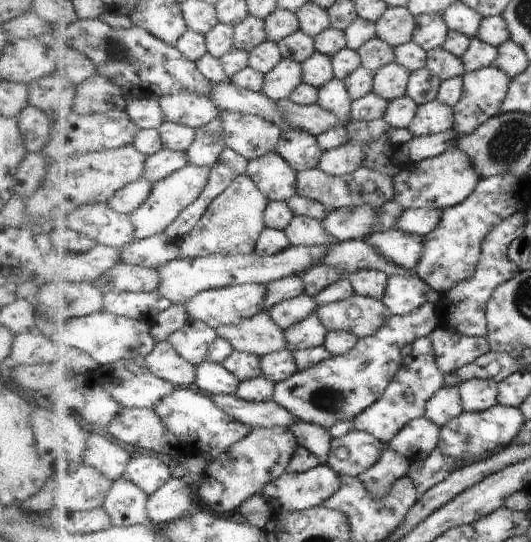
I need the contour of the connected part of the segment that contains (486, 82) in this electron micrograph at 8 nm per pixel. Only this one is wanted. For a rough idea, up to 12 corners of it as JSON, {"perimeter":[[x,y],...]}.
{"perimeter":[[494,65],[468,72],[454,109],[468,135],[501,113],[514,78]]}

